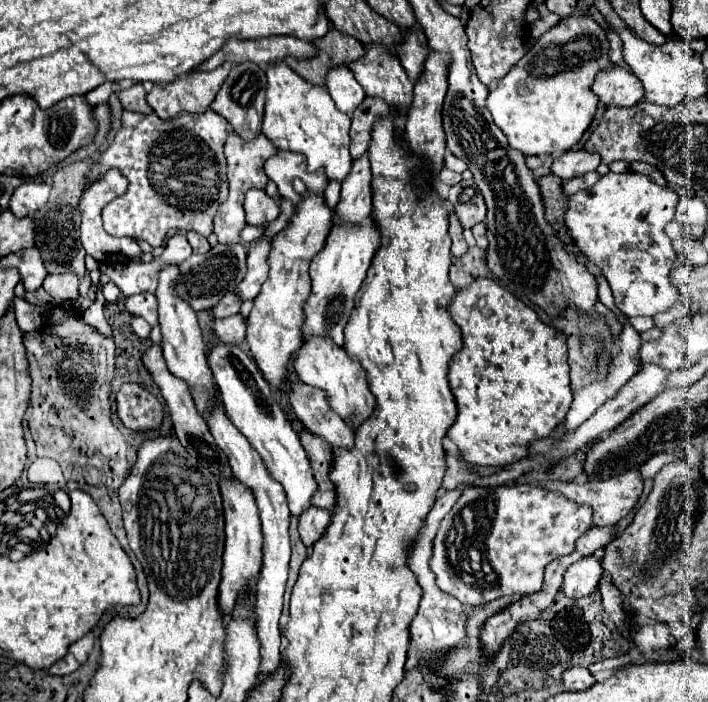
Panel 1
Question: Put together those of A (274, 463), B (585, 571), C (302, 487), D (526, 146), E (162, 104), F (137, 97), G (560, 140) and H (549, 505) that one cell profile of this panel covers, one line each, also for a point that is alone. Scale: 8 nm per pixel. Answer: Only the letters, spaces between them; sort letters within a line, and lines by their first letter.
A C
B
D G
E
F
H

